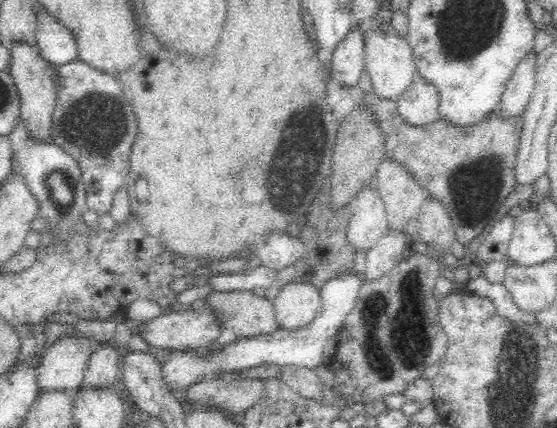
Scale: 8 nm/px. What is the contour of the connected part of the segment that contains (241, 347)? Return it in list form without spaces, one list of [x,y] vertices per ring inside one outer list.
[[[345,274],[326,281],[320,286],[322,304],[315,317],[299,327],[299,329],[283,329],[278,327],[269,333],[257,333],[249,337],[238,337],[230,343],[215,344],[210,347],[185,347],[185,349],[169,349],[164,352],[163,363],[160,364],[161,380],[167,390],[188,389],[190,385],[217,376],[234,376],[246,369],[253,369],[262,364],[298,368],[317,368],[323,362],[323,348],[326,341],[342,327],[346,313],[353,307],[357,299],[357,291],[363,278],[357,275]]]

